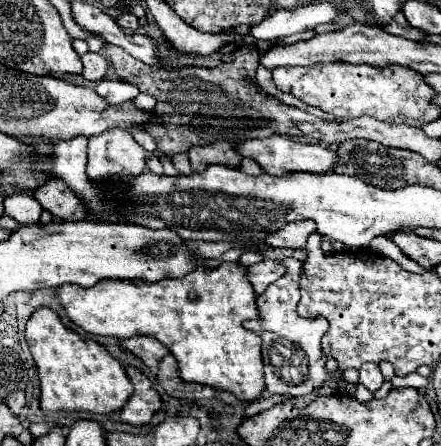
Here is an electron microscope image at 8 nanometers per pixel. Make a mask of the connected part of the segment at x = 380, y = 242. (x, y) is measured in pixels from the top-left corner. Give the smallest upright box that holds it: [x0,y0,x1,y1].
[370,236,425,274]

